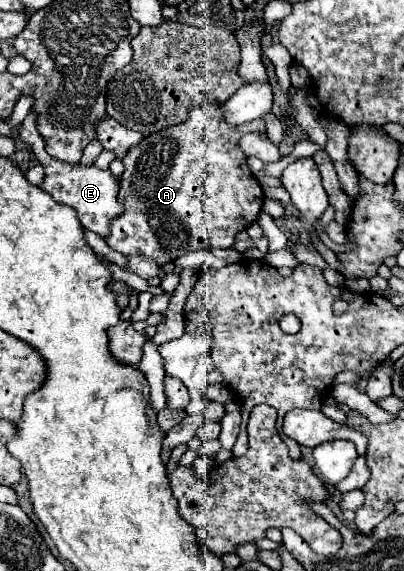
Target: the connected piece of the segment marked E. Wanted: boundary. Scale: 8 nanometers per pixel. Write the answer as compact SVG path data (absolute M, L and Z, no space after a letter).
M28 113L28 117L24 119L24 123L20 125L18 133L20 133L20 139L28 145L32 145L32 151L36 155L36 159L42 163L44 167L44 173L46 173L46 179L42 181L42 189L46 189L46 193L50 193L56 201L64 203L64 205L70 205L76 213L78 213L78 219L80 223L98 233L100 237L106 237L108 235L108 221L112 217L116 217L116 213L120 213L120 203L116 201L116 193L118 193L118 181L110 175L110 171L102 171L98 167L92 167L92 165L70 165L66 161L60 161L60 159L54 159L50 157L46 151L44 151L44 139L40 137L36 125L34 125L34 119L36 115L34 113Z

